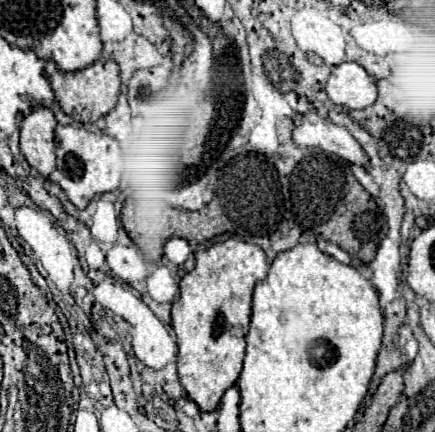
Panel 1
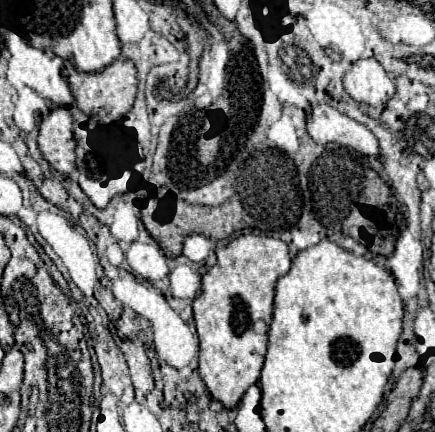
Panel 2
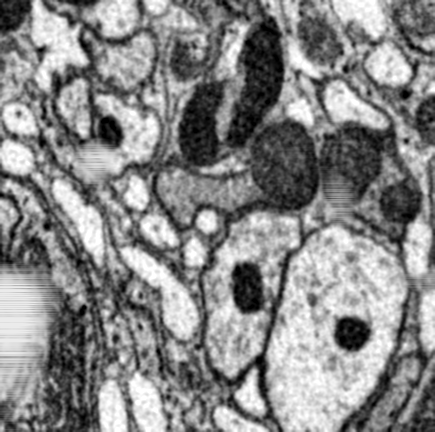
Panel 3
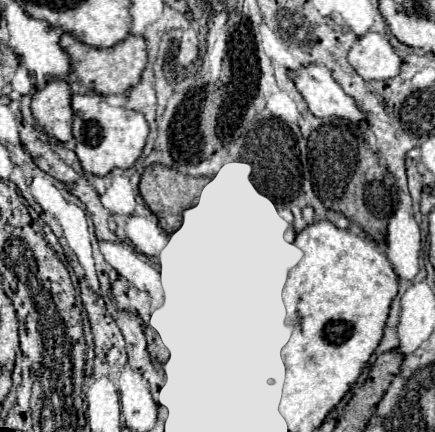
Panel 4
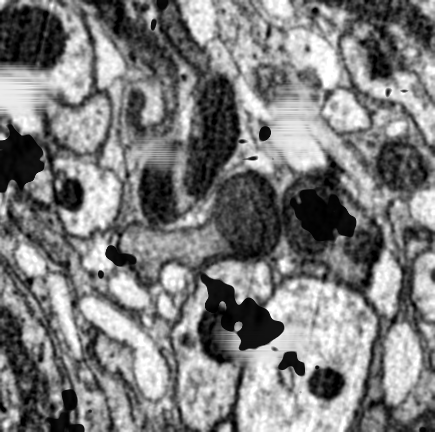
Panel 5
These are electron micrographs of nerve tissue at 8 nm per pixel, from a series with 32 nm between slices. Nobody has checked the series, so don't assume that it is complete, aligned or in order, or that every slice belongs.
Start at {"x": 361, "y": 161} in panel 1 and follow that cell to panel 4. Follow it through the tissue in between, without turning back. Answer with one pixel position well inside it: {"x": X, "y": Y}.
{"x": 326, "y": 99}

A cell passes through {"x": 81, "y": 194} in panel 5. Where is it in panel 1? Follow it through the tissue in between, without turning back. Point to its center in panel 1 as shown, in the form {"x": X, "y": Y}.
{"x": 93, "y": 165}

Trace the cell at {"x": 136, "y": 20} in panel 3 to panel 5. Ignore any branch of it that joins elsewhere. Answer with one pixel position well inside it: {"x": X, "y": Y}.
{"x": 39, "y": 40}

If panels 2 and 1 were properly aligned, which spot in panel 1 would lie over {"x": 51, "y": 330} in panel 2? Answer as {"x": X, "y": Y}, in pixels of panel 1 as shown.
{"x": 29, "y": 332}

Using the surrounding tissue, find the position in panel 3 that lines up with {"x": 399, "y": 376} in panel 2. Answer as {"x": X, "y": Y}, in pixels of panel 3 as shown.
{"x": 404, "y": 359}

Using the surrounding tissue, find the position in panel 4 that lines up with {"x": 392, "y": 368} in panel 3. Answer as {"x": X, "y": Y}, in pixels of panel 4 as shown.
{"x": 376, "y": 360}

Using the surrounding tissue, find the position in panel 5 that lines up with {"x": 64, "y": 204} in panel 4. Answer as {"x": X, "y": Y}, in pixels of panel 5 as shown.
{"x": 49, "y": 268}

